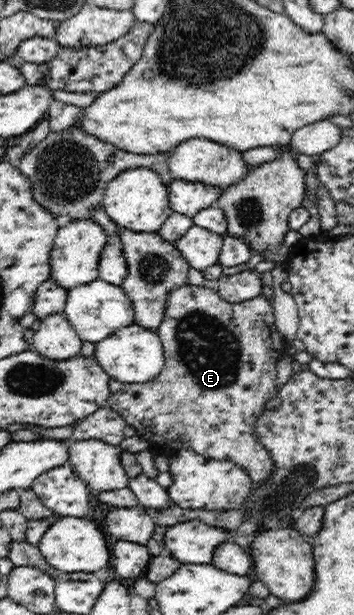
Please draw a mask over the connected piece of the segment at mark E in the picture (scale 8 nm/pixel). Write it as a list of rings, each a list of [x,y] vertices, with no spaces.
[[[183,286],[171,291],[163,321],[158,327],[166,357],[165,369],[151,381],[125,383],[107,400],[123,419],[147,440],[155,456],[171,459],[183,450],[191,450],[208,460],[233,462],[241,466],[254,483],[263,483],[271,475],[271,456],[254,435],[255,419],[264,405],[278,395],[277,362],[287,354],[287,341],[280,334],[274,314],[274,299],[263,294],[250,301],[232,305],[224,301],[215,286]]]

